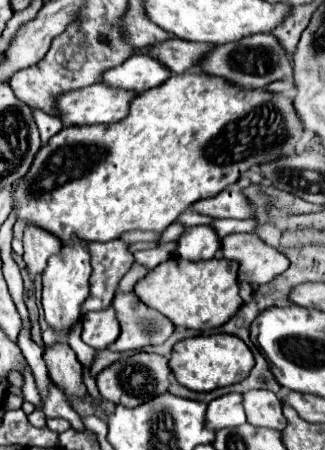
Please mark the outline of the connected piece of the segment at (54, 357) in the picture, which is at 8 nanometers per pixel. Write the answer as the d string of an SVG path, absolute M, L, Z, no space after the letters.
M68 344L44 346L44 362L48 366L50 378L66 392L68 400L72 396L84 396L86 386L82 382L82 364L76 360L76 354Z

